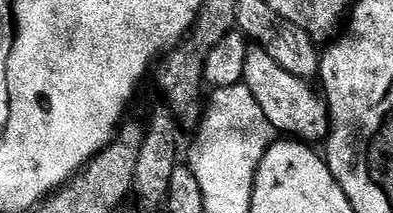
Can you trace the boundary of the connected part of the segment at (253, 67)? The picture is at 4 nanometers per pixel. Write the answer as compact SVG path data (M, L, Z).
M249 47L243 85L250 88L254 100L257 100L259 108L271 122L273 131L304 142L315 142L318 139L322 142L331 133L331 118L323 95L317 89L314 91L307 79L286 72L264 49Z

